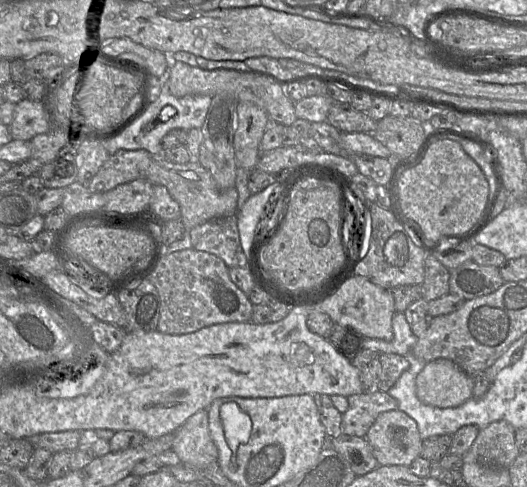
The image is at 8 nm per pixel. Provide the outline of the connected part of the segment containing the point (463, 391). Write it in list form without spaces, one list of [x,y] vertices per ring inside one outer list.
[[[449,359],[426,363],[416,377],[418,399],[438,408],[457,407],[473,397],[473,376]]]

